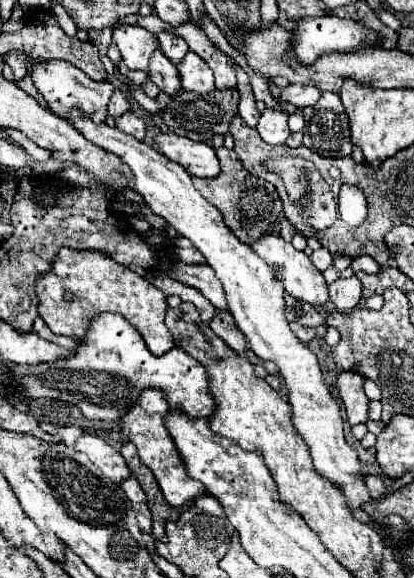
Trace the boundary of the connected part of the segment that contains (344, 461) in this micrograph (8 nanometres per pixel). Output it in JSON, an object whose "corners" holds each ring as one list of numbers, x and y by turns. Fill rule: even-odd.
{"corners":[[72,110,66,120,76,126,90,142,104,148,106,152,116,154,130,168,130,188,144,198,154,214,166,218,166,222,176,228,180,236,188,238,204,254,206,264,214,268,216,278,226,290,228,312,234,316,236,326,246,336,254,354,260,360,272,360,278,364,284,386,288,388,288,402,292,404,294,412,292,422,310,446,316,470,342,488,354,516,360,522,372,524,374,520,360,510,360,506,364,502,370,502,372,498,362,482,358,454,352,446,348,446,344,438,340,406,330,396,316,356,294,336,288,326,288,320,284,316,284,286,282,282,278,282,278,270,274,270,274,266,266,266,266,262,258,258,258,254,254,254,248,244,242,244,234,236,234,232,224,224,222,214,200,196,200,192,192,186,192,176,180,164,170,162,156,148,120,132,116,126,90,122,90,118,86,118,86,114,82,114,80,110]]}

